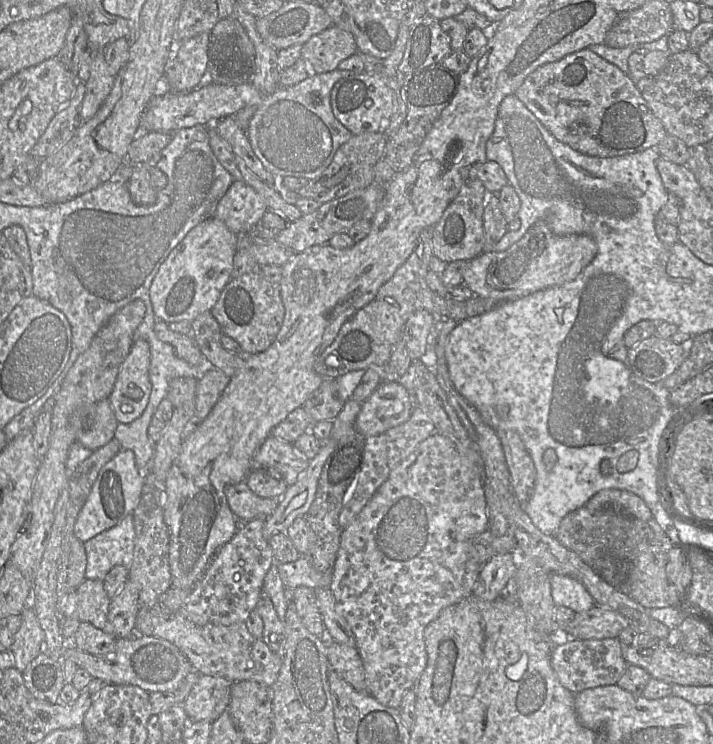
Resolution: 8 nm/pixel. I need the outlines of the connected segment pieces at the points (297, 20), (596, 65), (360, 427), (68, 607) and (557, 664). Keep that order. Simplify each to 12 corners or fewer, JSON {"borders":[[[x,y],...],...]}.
{"borders":[[[286,2],[256,19],[276,51],[303,45],[332,24],[317,3]],[[585,48],[515,94],[589,156],[667,136],[635,82]],[[384,381],[361,404],[355,429],[377,436],[406,422],[410,396]],[[86,578],[66,596],[64,617],[110,633],[103,581]],[[617,638],[554,645],[551,665],[573,694],[616,685],[628,666]]]}

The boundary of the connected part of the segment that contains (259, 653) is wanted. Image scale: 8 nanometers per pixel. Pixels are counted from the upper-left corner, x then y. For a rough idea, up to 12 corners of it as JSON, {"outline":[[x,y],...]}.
{"outline":[[160,603],[134,634],[167,640],[200,674],[271,687],[282,658],[244,622],[198,626]]}

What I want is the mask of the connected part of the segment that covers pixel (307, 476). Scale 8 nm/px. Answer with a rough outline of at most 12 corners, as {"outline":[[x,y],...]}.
{"outline":[[322,441],[316,456],[264,518],[266,540],[286,533],[315,498],[322,468],[338,445]]}

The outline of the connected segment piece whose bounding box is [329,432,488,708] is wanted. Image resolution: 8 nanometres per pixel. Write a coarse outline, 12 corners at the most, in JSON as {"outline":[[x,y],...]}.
{"outline":[[435,432],[341,531],[330,591],[398,708],[473,595],[483,463]]}

